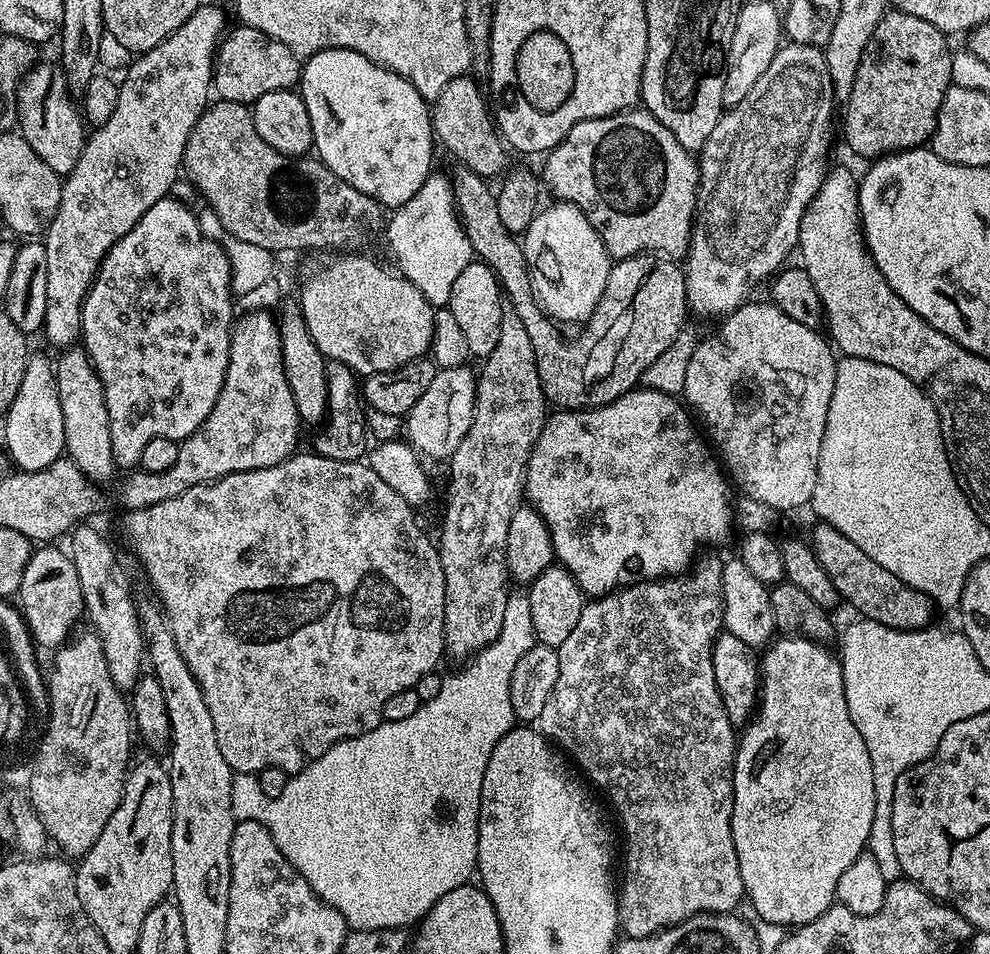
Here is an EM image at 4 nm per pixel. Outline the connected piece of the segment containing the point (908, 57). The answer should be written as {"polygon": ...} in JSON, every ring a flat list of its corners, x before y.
{"polygon":[[895,10,884,13,862,54,854,86,846,101,848,109,844,112,844,140,858,155,879,158,885,154,903,152,905,148,918,148,931,141,942,98,953,85,953,53,948,52,948,40,945,33,922,18,914,18,914,14]]}

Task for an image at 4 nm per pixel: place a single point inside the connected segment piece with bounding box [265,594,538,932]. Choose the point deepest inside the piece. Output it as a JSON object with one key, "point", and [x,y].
{"point":[385,822]}

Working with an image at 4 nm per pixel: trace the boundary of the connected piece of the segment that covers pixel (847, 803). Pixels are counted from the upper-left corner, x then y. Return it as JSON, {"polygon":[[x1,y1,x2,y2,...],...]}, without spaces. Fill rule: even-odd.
{"polygon":[[784,634,763,649,758,707,754,719,743,725,736,745,732,837,744,895,766,922,785,926,808,924,832,907,838,878,867,849,874,819,869,751,847,709,843,667,824,648,821,641,807,636]]}

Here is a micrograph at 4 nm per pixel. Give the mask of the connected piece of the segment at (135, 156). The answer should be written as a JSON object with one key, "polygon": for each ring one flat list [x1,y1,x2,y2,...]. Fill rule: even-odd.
{"polygon":[[201,3,198,10,194,10,194,14,190,14,190,18,186,18,186,22,182,22,182,26,178,26,178,30,174,30,174,34,170,34,162,42,158,42,158,46,154,46,149,52,139,53,128,64,126,71,123,73,124,80,119,81,120,89,118,90,118,106,114,106,114,114,110,114,110,118,106,118,104,124,99,125,95,129,96,132,87,137,84,141,84,149,78,158,78,162,74,166,74,170,70,170,68,176,62,180,62,198,60,205,56,211,56,217,49,222,46,231,42,236,42,243,46,250,46,318,44,319,44,327,42,336,45,336,50,343,56,347,56,350,71,348,81,339,80,334,80,319,82,318,82,306,86,294,90,290,93,280,96,279,96,271,100,268,100,262,105,254,115,246,120,239,126,234,130,234,130,230,134,230,134,226,142,218,142,214,146,214,146,210,150,210,150,206,154,206,154,202,165,199,169,195,168,192,176,184,176,175,181,175,182,165,184,162,184,151,186,150,186,142,190,138,190,134,194,130,194,126,198,122,198,118,204,112,205,108,210,103,210,93,213,91,212,70,216,63,216,50,220,47,220,41,225,35,226,27,224,28,224,12,216,4]]}

